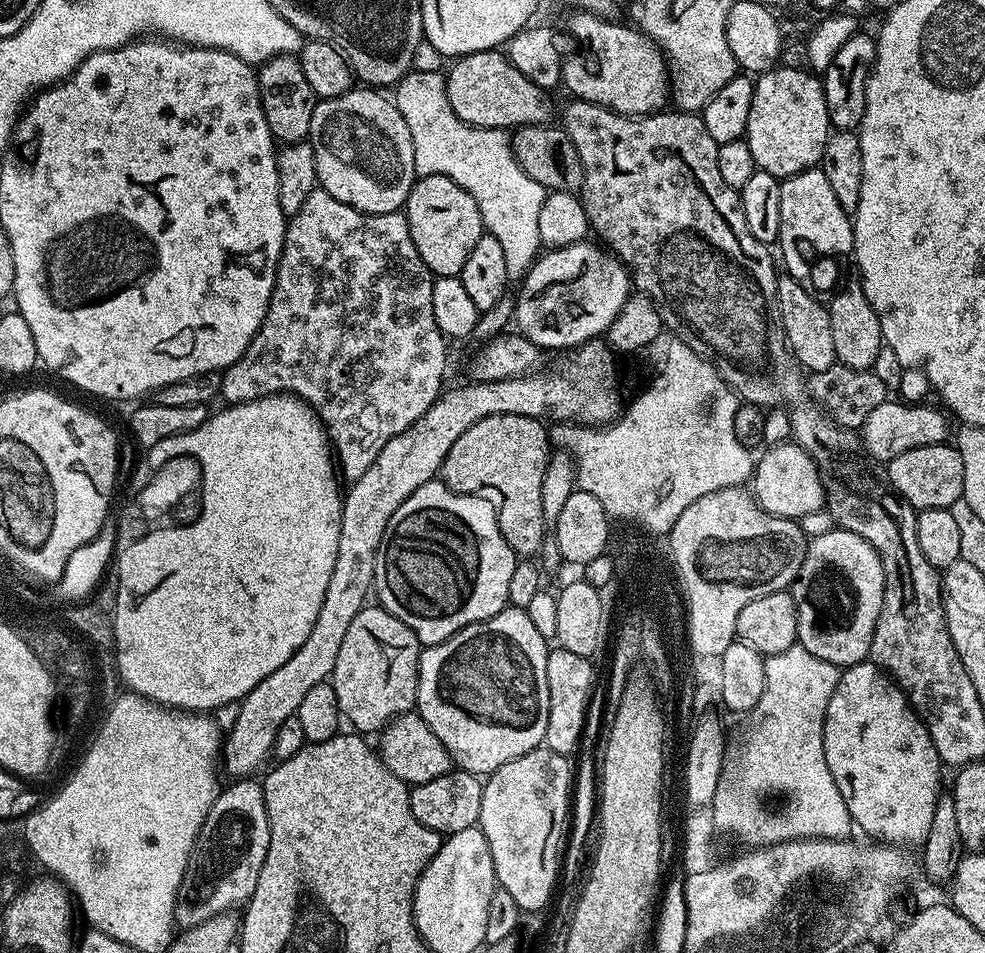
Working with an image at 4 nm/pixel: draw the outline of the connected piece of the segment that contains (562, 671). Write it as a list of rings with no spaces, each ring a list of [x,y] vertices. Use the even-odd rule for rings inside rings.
[[[553,647],[546,658],[546,686],[550,690],[550,710],[546,718],[544,744],[552,751],[571,757],[580,747],[588,705],[593,703],[592,664],[589,657],[570,654],[570,650]]]

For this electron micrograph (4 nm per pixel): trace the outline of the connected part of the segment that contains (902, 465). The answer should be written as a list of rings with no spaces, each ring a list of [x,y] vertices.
[[[951,443],[934,446],[918,446],[898,454],[898,458],[887,461],[888,477],[892,488],[911,508],[950,508],[951,504],[964,495],[962,454]]]

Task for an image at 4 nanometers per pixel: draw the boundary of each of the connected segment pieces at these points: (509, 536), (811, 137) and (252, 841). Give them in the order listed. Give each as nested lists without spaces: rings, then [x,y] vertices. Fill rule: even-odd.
[[[494,414],[490,418],[482,418],[462,438],[458,438],[455,448],[448,451],[442,469],[442,479],[450,490],[461,492],[467,496],[477,496],[496,511],[496,521],[502,530],[502,538],[520,558],[532,558],[541,551],[546,537],[546,525],[542,508],[542,480],[546,474],[550,449],[548,450],[548,432],[541,421],[534,416],[518,414]]]
[[[777,66],[768,72],[759,73],[754,83],[756,89],[754,90],[754,102],[750,106],[750,122],[746,139],[750,146],[750,154],[754,154],[757,169],[771,176],[783,178],[804,172],[808,168],[817,167],[823,161],[824,147],[830,135],[821,77],[802,68]]]
[[[240,778],[228,789],[221,791],[216,801],[210,806],[206,818],[200,827],[196,845],[188,859],[182,882],[178,886],[174,924],[177,929],[193,928],[213,919],[231,913],[232,908],[239,909],[247,905],[254,894],[254,886],[258,886],[258,874],[262,870],[262,862],[266,862],[266,850],[270,846],[270,826],[264,801],[264,786],[256,778]]]

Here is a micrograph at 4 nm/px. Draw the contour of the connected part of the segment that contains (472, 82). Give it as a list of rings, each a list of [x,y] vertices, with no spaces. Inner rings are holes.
[[[493,50],[490,52],[471,52],[468,56],[459,57],[452,69],[447,69],[446,94],[450,98],[450,106],[462,122],[473,124],[475,128],[503,128],[515,130],[523,124],[542,124],[549,119],[548,100],[545,93],[522,70],[518,70],[510,63],[503,51]]]

